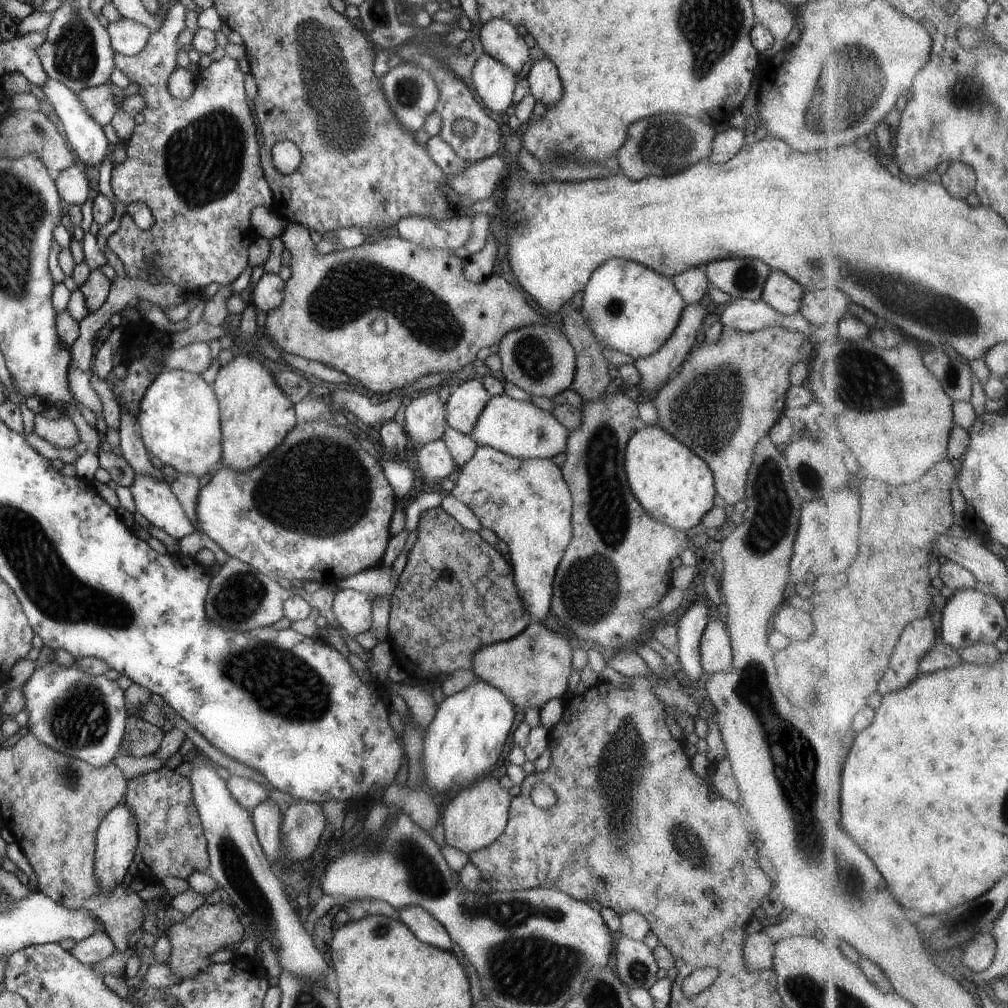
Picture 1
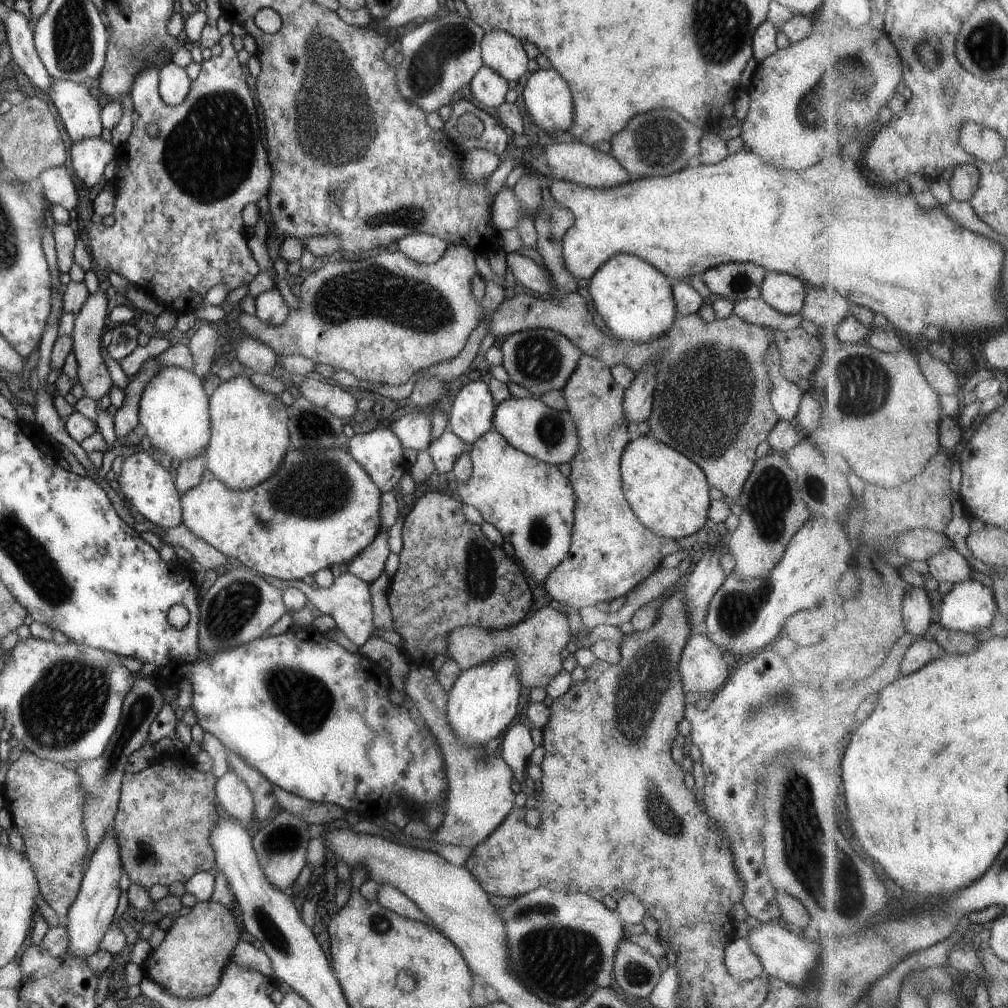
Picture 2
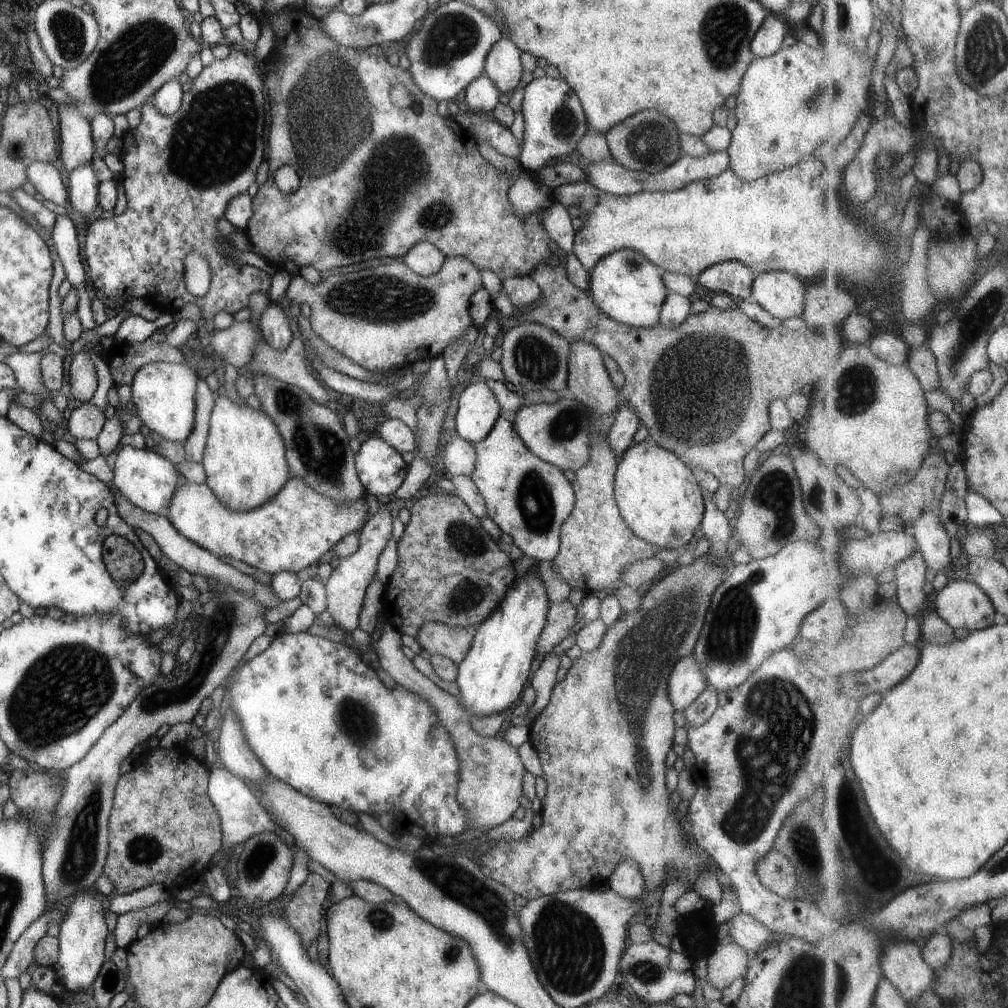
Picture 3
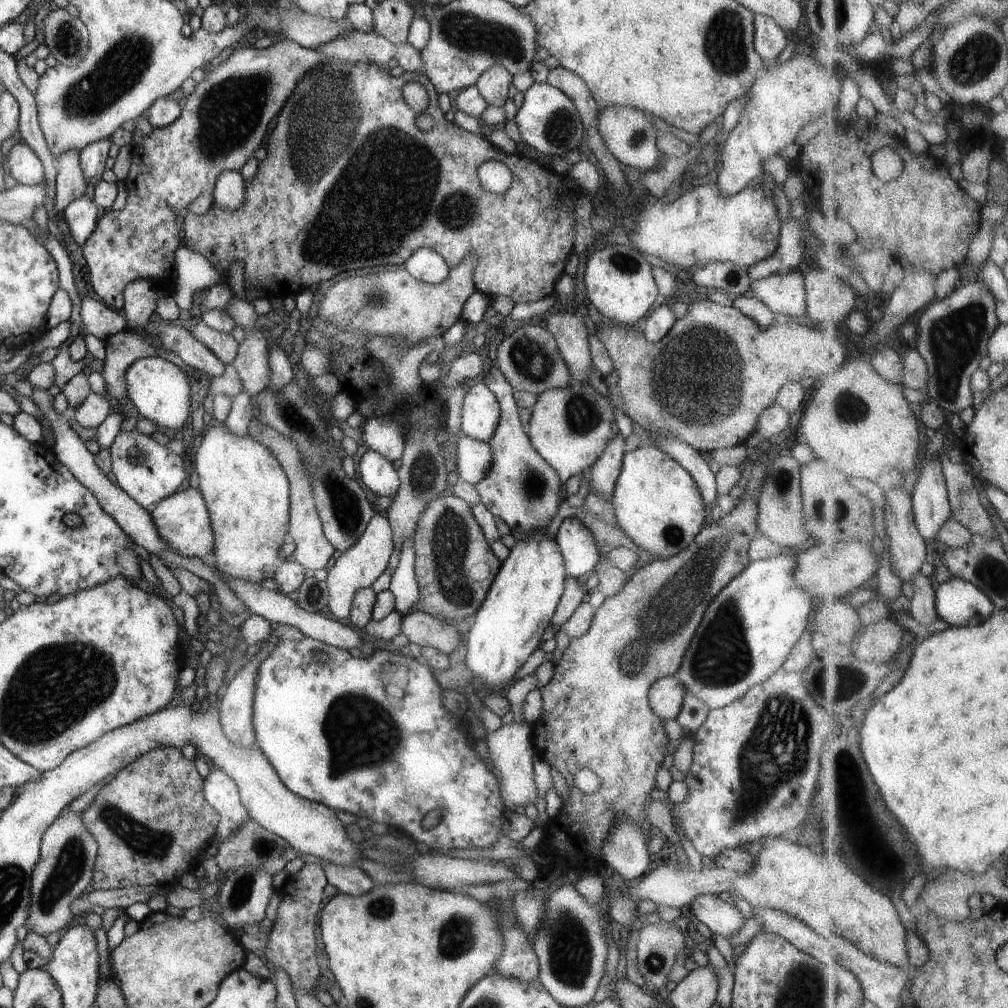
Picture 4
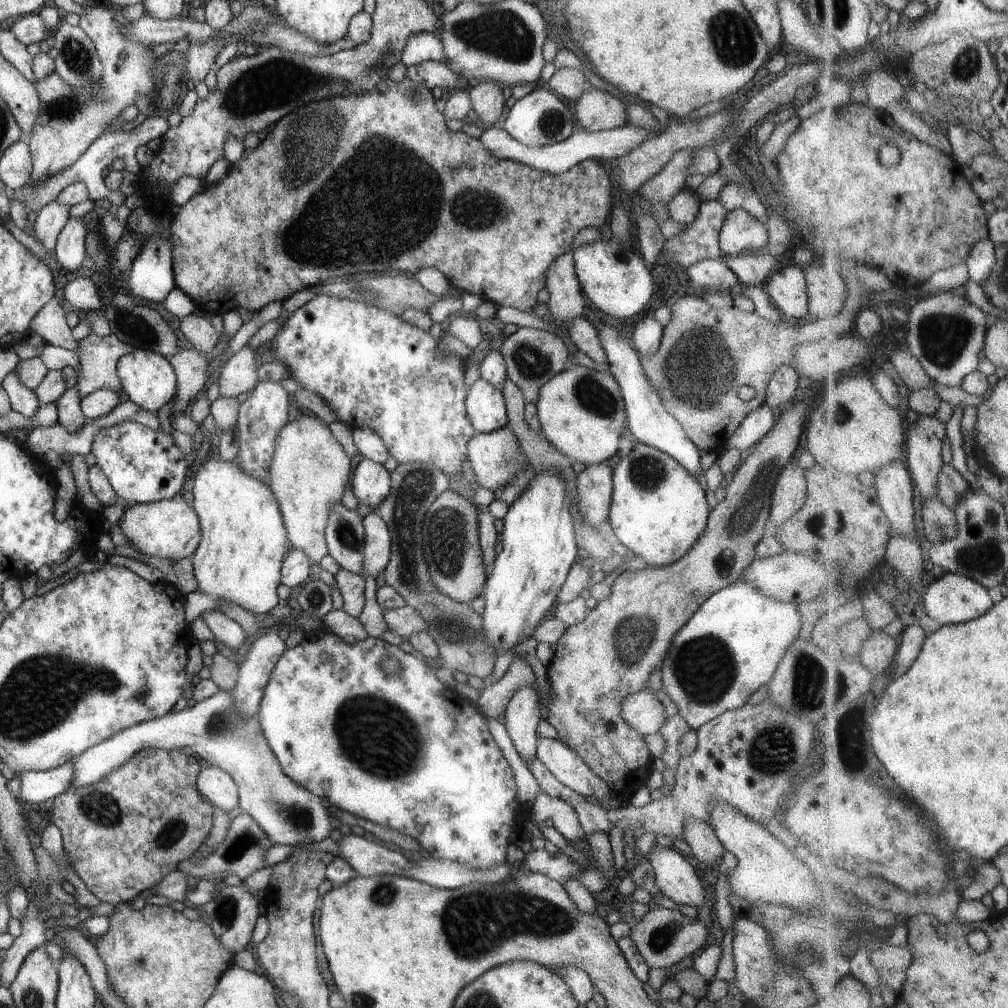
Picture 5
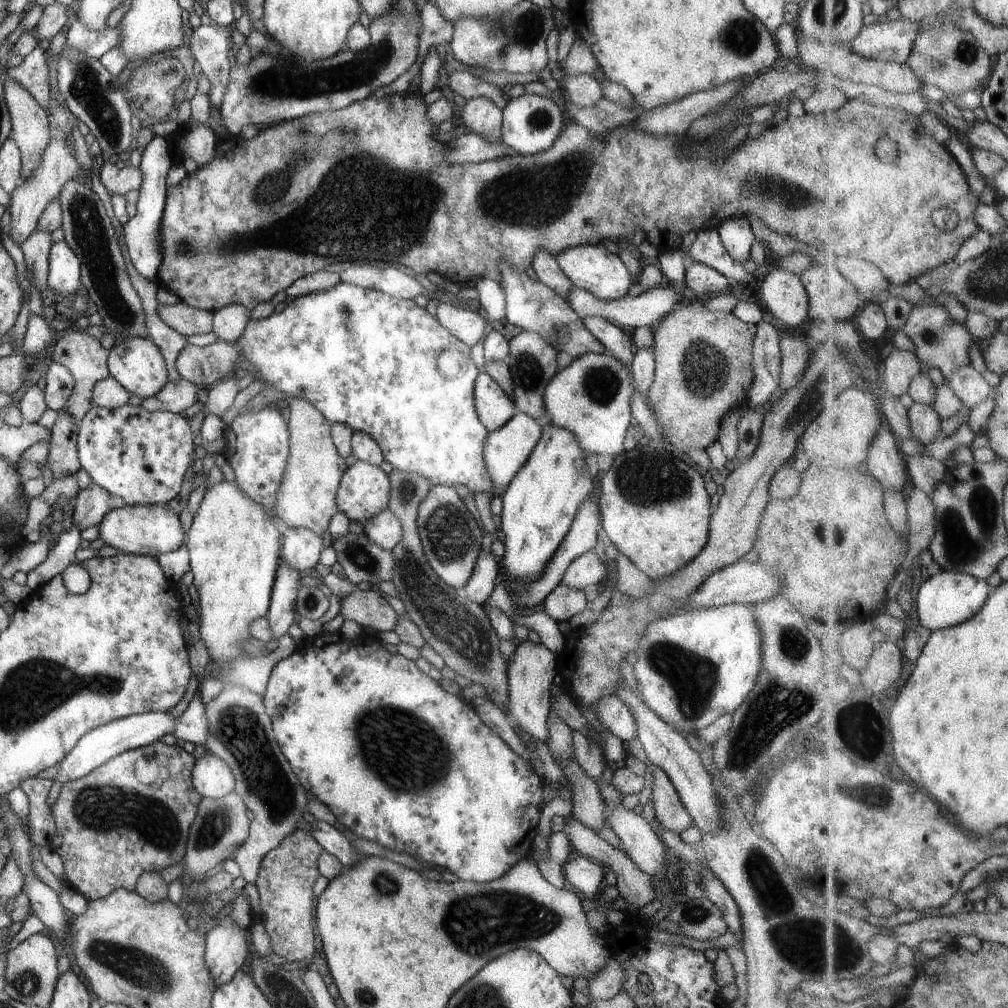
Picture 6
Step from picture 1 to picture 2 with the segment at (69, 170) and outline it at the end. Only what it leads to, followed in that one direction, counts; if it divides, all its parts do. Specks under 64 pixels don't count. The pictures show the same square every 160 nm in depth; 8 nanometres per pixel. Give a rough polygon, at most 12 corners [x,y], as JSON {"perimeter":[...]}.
{"perimeter":[[65,166],[38,176],[43,196],[66,211],[77,190]]}

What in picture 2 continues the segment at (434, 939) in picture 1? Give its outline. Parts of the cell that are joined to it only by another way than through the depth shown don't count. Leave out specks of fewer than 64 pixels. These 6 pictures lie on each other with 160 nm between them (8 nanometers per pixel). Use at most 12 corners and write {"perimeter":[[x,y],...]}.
{"perimeter":[[390,885],[377,888],[382,908],[421,924],[427,916],[403,892]]}

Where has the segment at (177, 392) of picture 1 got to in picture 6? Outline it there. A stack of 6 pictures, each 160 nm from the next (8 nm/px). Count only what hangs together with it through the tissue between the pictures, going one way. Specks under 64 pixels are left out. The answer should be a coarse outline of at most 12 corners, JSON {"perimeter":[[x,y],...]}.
{"perimeter":[[148,338],[106,342],[111,378],[142,400],[168,381]]}

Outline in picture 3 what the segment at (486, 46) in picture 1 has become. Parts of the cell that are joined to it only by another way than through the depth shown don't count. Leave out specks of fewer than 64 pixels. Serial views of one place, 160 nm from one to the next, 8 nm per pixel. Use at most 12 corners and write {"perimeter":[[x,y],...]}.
{"perimeter":[[507,38],[495,42],[484,74],[500,94],[522,75],[521,51]]}

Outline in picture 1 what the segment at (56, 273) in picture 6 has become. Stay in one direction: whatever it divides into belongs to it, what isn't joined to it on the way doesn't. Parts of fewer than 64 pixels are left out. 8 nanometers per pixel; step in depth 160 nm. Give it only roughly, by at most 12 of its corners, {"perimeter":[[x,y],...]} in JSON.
{"perimeter":[[47,77],[40,86],[73,152],[86,166],[107,139],[74,92]]}

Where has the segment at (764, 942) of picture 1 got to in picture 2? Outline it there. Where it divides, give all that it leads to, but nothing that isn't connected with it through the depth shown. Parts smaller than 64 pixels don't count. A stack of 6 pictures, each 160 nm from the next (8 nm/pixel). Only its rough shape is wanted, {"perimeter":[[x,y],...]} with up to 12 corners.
{"perimeter":[[743,938],[724,947],[724,966],[737,983],[763,975]]}

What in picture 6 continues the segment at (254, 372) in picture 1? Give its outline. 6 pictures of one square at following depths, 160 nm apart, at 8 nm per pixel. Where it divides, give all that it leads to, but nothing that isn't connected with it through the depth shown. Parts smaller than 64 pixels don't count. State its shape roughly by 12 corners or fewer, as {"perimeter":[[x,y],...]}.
{"perimeter":[[233,482],[185,533],[199,638],[219,667],[266,616],[281,530]]}

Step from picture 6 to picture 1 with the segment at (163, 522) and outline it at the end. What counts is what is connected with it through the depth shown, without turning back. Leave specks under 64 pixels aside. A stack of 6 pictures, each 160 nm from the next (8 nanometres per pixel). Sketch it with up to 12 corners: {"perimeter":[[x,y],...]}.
{"perimeter":[[297,423],[199,489],[195,528],[284,584],[379,564],[396,496]]}

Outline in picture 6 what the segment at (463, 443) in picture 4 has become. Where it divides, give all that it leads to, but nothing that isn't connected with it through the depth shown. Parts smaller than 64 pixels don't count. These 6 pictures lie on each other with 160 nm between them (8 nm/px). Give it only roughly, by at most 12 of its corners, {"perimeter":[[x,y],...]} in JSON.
{"perimeter":[[519,411],[487,434],[483,464],[500,497],[529,458],[542,421]]}

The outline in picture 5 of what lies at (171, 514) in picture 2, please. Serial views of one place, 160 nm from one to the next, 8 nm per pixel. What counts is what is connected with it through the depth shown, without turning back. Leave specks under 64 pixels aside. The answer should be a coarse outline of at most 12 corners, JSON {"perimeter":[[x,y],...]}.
{"perimeter":[[129,420],[90,453],[126,508],[173,499],[187,476],[171,434]]}

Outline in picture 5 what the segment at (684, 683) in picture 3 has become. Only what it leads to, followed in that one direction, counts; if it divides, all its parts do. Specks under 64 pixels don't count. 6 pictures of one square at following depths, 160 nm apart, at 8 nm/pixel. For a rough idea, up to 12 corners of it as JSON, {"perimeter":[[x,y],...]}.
{"perimeter":[[647,688],[625,696],[619,714],[645,735],[666,721]]}

